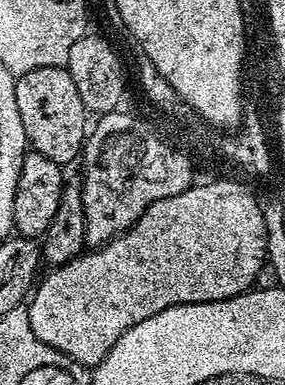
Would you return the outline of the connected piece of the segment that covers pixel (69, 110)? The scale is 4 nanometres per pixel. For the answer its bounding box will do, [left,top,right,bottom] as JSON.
[16,67,86,167]

